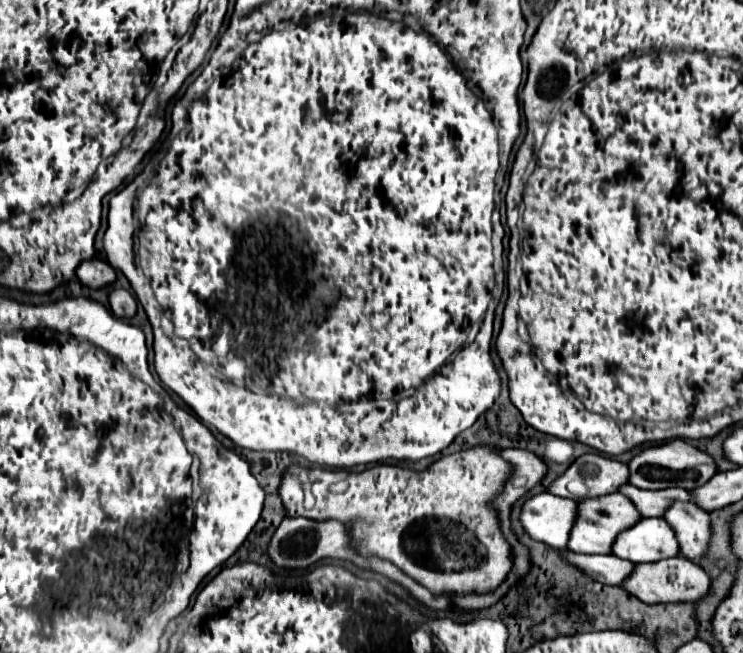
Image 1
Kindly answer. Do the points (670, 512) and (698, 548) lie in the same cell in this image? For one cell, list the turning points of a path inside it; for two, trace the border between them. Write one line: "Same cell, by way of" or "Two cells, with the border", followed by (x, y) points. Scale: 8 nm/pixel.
Same cell, by way of (689, 539)

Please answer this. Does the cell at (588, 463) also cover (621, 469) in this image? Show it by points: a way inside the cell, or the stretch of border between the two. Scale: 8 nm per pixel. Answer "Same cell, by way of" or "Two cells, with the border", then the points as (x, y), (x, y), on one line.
Same cell, by way of (605, 466)

